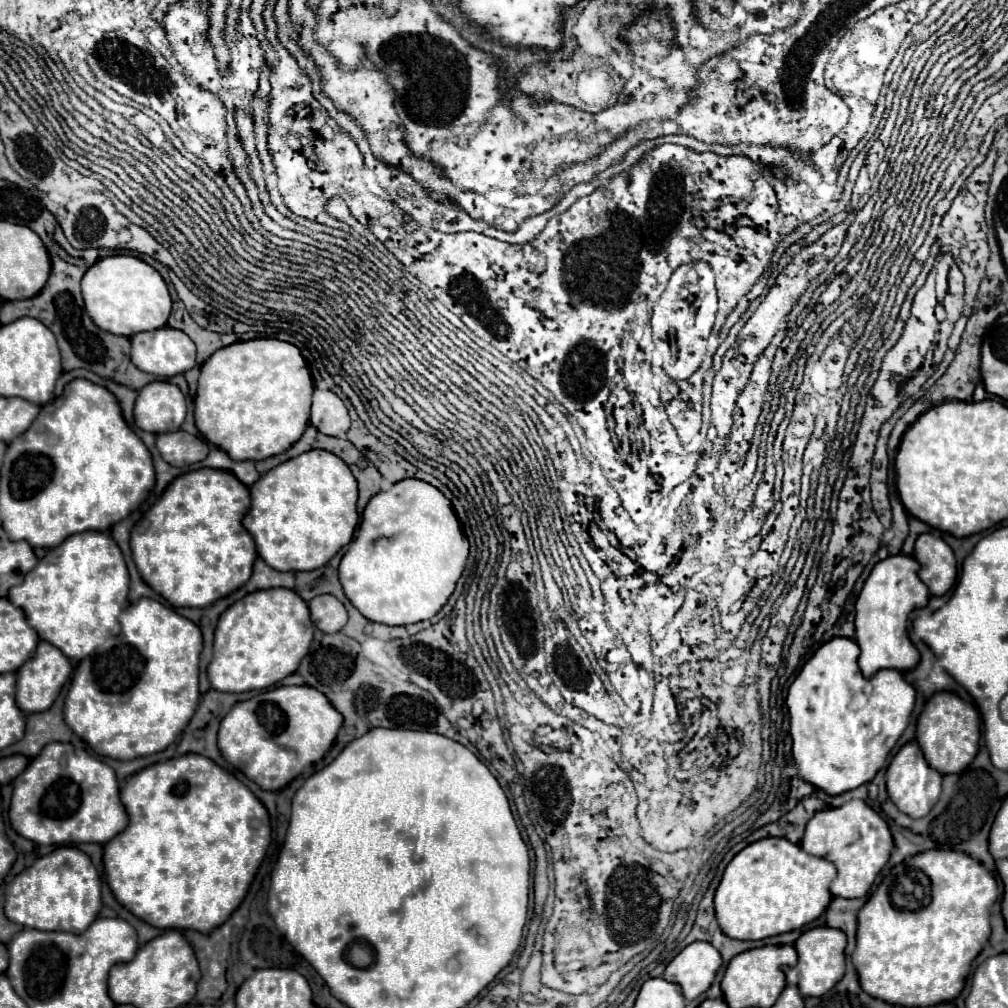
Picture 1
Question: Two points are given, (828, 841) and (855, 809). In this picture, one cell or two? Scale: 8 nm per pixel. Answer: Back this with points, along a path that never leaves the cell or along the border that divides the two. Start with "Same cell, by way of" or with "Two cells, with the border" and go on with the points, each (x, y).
Same cell, by way of (845, 825)

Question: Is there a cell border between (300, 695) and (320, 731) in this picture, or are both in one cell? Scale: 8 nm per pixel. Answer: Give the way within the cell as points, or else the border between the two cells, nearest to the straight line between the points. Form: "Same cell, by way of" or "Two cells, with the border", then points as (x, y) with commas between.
Same cell, by way of (315, 714)

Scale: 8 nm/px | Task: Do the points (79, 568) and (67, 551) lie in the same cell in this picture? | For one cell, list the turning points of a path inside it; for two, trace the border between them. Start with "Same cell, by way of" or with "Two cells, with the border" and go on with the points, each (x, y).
Same cell, by way of (82, 574), (71, 571)

